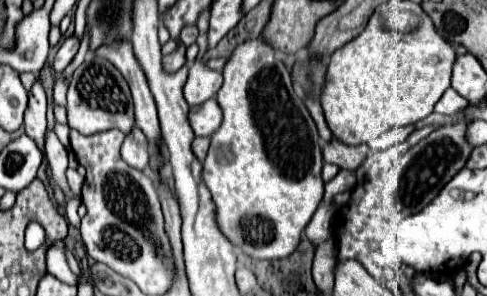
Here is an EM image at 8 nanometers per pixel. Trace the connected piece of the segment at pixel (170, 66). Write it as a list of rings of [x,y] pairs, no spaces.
[[[180,45],[174,53],[166,55],[166,61],[162,63],[162,67],[164,67],[166,73],[176,73],[176,71],[186,63],[186,59],[184,59],[184,51],[186,51],[186,47]]]

